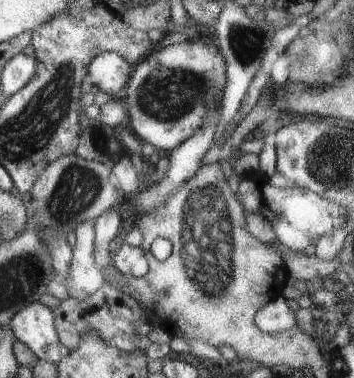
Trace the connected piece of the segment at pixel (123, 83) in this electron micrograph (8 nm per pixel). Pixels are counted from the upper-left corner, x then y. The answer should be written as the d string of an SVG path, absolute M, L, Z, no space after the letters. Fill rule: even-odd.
M108 51L93 60L88 76L101 91L114 96L126 89L134 70L125 58Z

